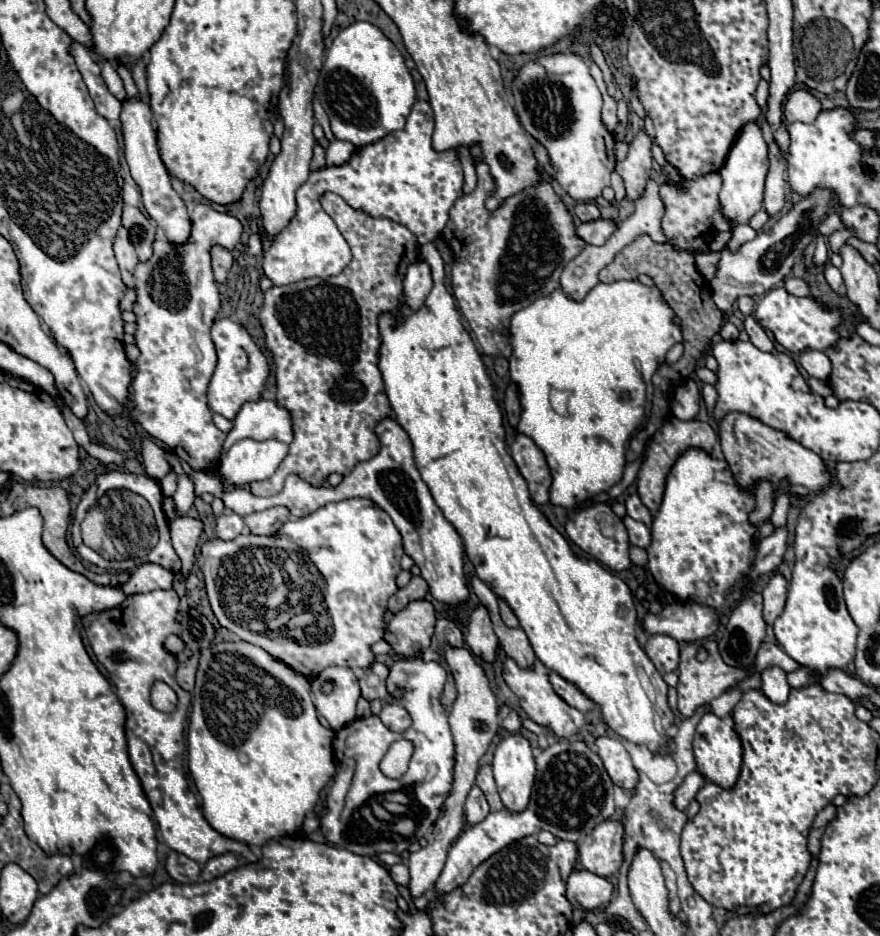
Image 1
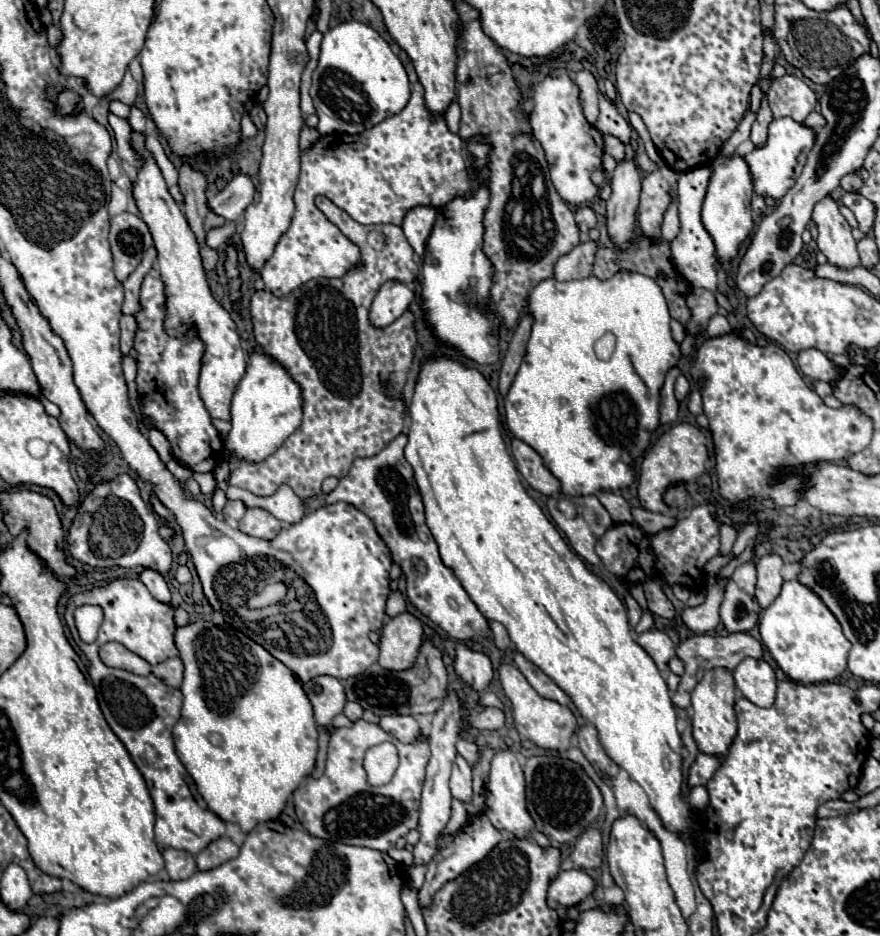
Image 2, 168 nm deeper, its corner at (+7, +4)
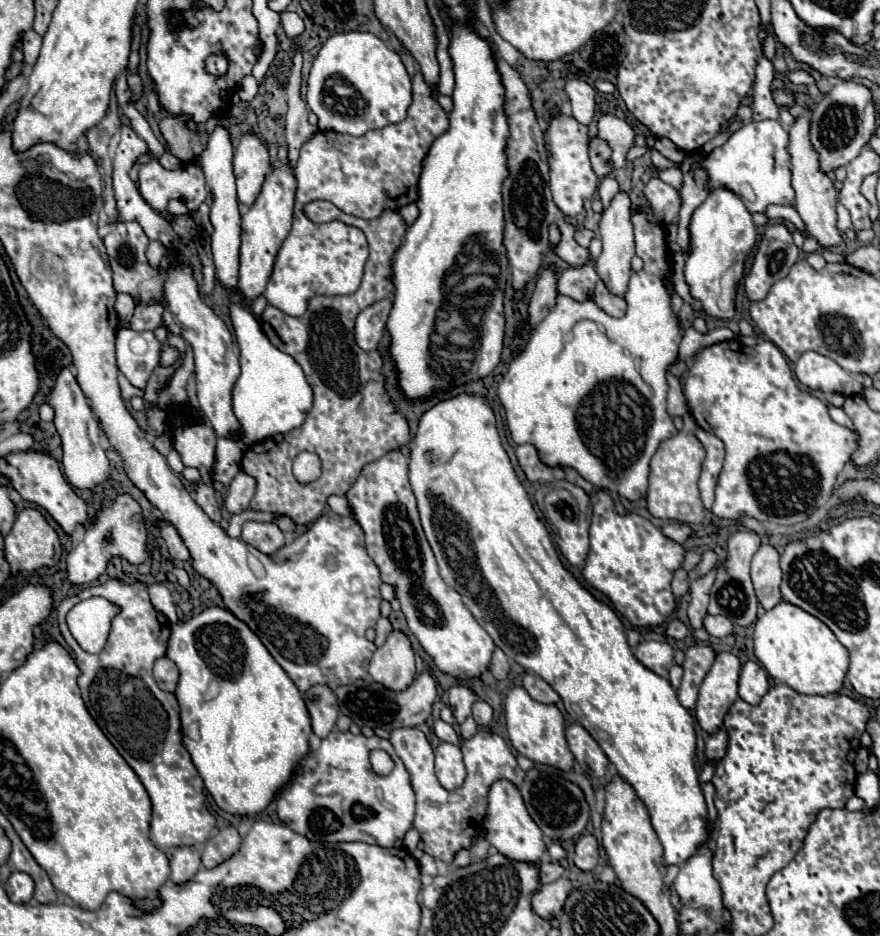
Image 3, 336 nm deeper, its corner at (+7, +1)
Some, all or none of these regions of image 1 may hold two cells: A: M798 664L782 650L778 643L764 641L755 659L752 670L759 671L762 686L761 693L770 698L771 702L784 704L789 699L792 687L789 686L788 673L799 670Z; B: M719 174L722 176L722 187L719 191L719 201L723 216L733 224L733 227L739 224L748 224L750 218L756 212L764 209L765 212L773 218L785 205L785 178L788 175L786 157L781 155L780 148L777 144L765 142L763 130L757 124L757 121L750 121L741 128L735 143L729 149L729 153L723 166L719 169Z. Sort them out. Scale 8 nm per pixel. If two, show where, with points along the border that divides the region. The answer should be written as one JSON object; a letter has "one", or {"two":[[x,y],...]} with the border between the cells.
{"A":{"two":[[760,673],[770,665],[781,667],[787,673]]},"B":{"two":[[768,144],[767,157],[769,164],[764,180],[762,208]]}}

